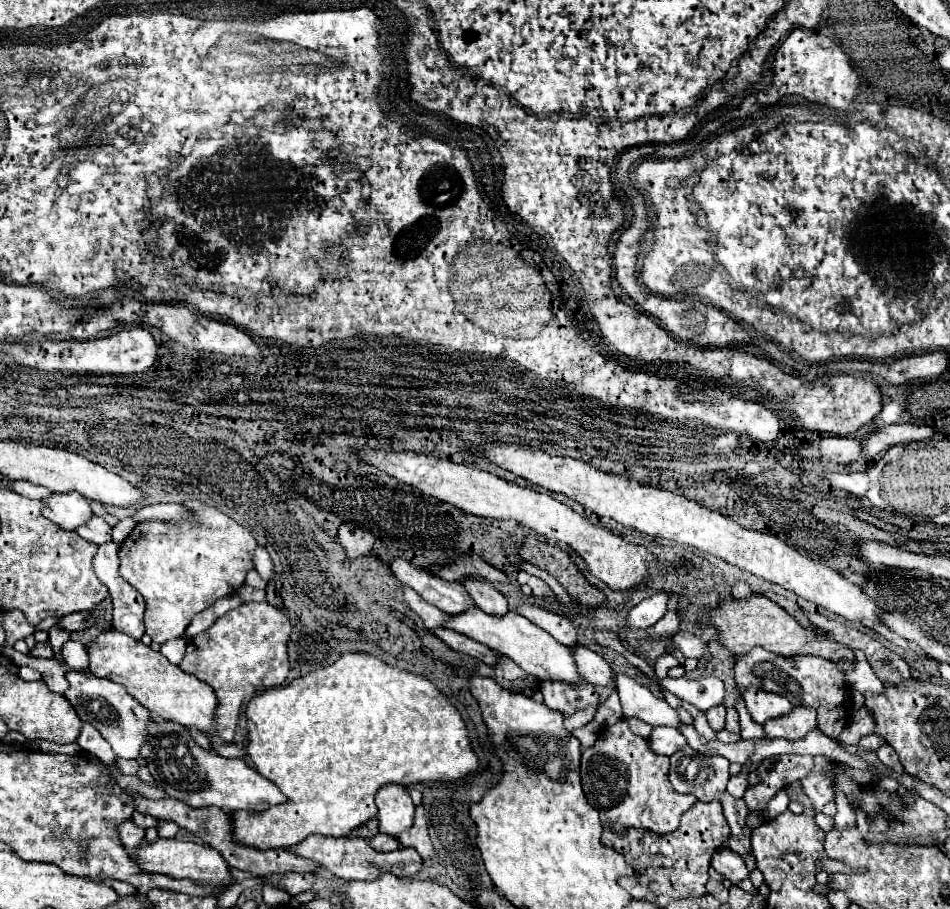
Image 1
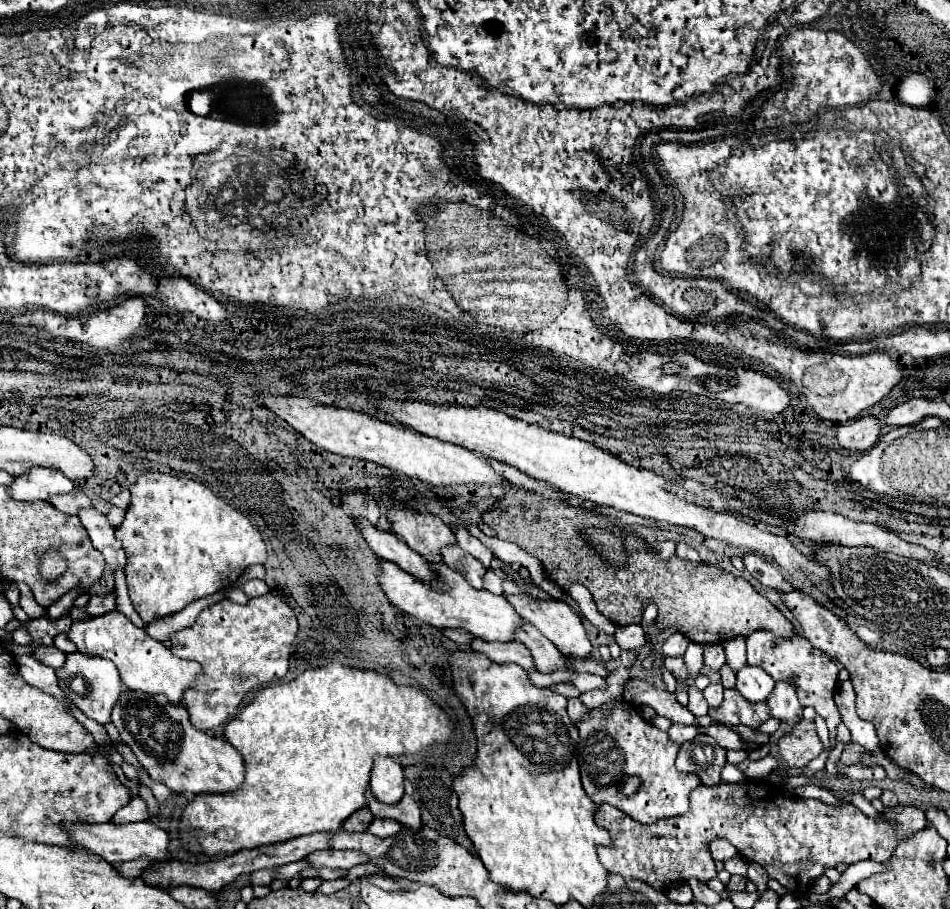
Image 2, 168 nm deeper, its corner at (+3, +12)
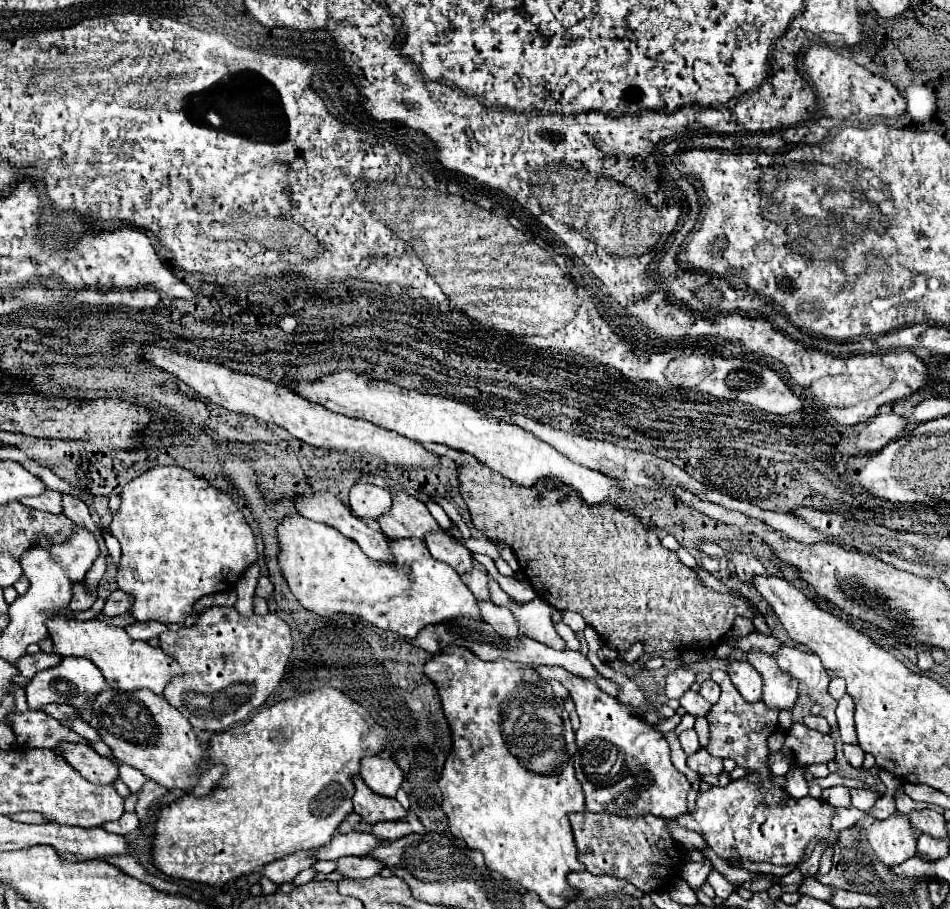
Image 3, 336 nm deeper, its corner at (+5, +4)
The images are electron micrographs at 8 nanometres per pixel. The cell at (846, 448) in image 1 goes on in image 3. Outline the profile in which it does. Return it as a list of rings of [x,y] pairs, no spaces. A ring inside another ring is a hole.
[[[896,413],[890,415],[876,415],[858,435],[856,445],[868,453],[868,451],[878,451],[892,439],[896,439],[908,425],[906,417],[900,417]]]

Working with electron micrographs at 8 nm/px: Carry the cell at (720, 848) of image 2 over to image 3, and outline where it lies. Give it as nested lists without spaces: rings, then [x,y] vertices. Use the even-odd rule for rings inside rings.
[[[668,823],[668,831],[672,831],[672,839],[676,839],[676,843],[686,849],[686,851],[694,851],[694,849],[702,849],[706,845],[706,841],[696,833],[690,831],[686,827],[680,827],[676,823]]]

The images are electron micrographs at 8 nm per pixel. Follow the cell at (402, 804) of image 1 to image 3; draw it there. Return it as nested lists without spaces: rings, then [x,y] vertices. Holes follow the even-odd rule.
[[[364,757],[360,761],[360,777],[364,783],[378,795],[384,797],[396,797],[396,791],[402,783],[402,769],[392,761],[384,757]]]

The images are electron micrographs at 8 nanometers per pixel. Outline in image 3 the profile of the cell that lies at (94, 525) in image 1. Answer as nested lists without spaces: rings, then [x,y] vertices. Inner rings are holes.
[[[46,489],[46,491],[44,491],[44,495],[24,499],[24,505],[32,507],[32,509],[46,511],[46,513],[62,513],[60,493],[58,493],[58,491],[52,491],[52,489]]]

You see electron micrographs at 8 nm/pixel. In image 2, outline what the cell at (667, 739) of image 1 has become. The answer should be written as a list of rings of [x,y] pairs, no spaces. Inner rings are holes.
[[[674,723],[670,729],[668,729],[668,737],[674,741],[674,743],[684,743],[684,741],[692,741],[694,737],[698,735],[698,731],[694,727],[688,727],[688,725],[678,725]]]

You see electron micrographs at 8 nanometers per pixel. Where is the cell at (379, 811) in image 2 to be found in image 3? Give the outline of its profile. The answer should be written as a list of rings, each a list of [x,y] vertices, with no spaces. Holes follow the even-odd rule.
[[[354,775],[354,787],[356,793],[352,797],[354,803],[354,813],[358,813],[360,817],[367,823],[380,823],[382,821],[398,821],[406,817],[406,809],[390,797],[382,797],[376,795],[374,791],[370,791],[366,787],[366,783],[360,779],[360,775]]]

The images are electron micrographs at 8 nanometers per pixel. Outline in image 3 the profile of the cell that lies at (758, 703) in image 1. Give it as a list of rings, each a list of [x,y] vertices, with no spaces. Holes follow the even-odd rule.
[[[730,661],[726,673],[746,701],[754,703],[762,699],[762,677],[748,661]]]

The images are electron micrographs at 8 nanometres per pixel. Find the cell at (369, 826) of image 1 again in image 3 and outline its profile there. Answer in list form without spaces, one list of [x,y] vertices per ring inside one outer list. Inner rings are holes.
[[[350,813],[338,825],[338,831],[340,833],[348,833],[348,831],[372,831],[372,825],[370,823],[364,823],[356,813]]]

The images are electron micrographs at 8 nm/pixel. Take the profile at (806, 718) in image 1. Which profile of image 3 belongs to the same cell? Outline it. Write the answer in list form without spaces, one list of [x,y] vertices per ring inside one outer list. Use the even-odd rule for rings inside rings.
[[[750,649],[748,653],[748,663],[760,673],[762,677],[762,699],[768,707],[776,707],[780,711],[790,709],[796,703],[798,697],[798,683],[796,679],[792,679],[792,675],[784,675],[784,671],[780,671],[780,667],[776,667],[776,661],[772,659],[772,655],[758,651],[758,649]]]

